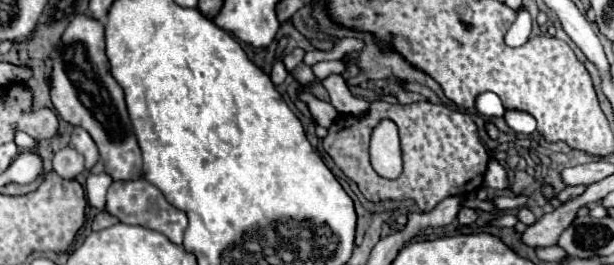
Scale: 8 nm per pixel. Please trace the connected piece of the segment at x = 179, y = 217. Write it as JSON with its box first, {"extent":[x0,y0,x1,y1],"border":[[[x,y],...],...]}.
{"extent":[107,179,187,245],"border":[[[145,179],[111,183],[111,187],[107,191],[107,211],[111,215],[115,215],[121,223],[141,225],[141,227],[159,231],[165,237],[169,237],[169,241],[173,241],[175,245],[181,245],[181,241],[183,241],[183,233],[187,227],[187,215],[183,211],[175,209],[173,205],[169,205],[167,199],[163,197],[163,193]]]}

